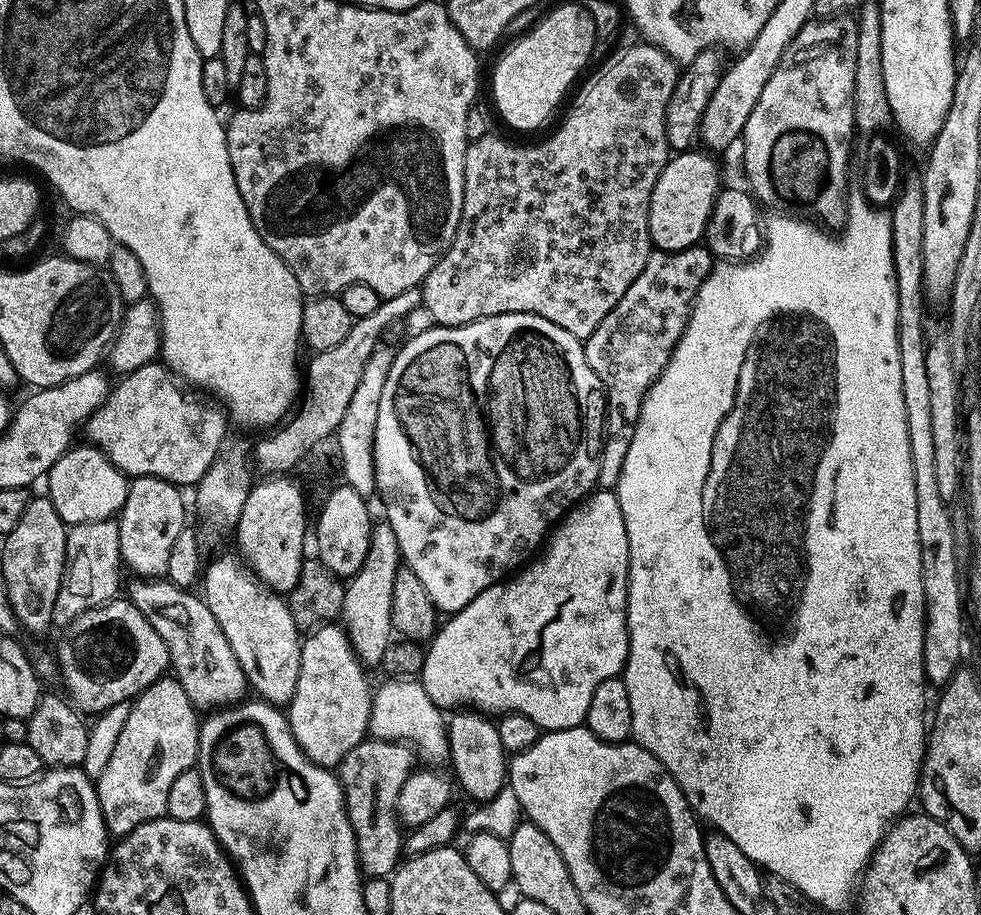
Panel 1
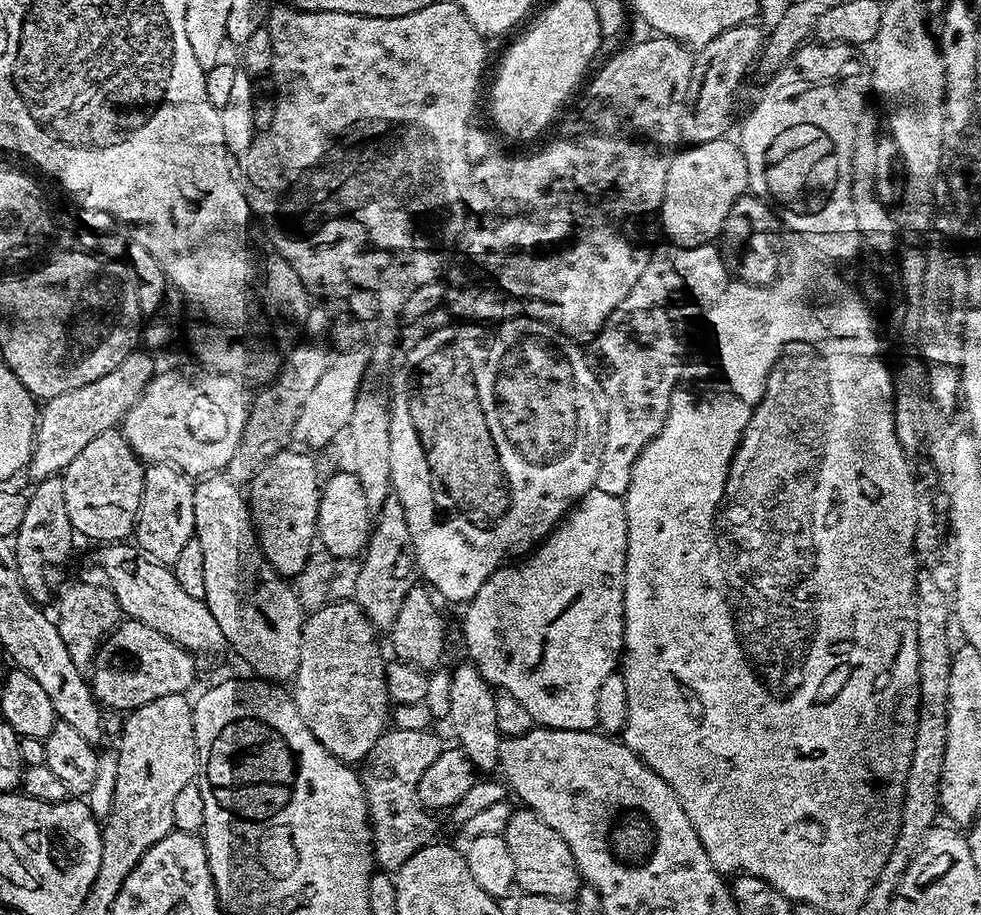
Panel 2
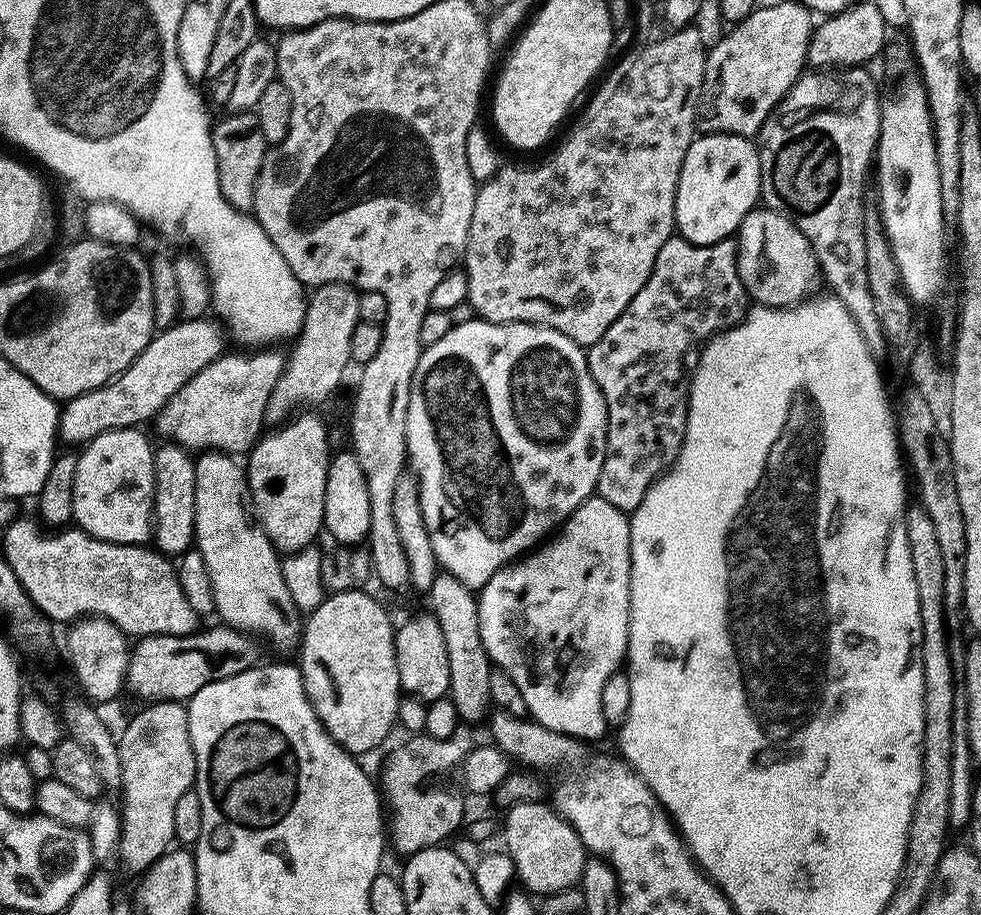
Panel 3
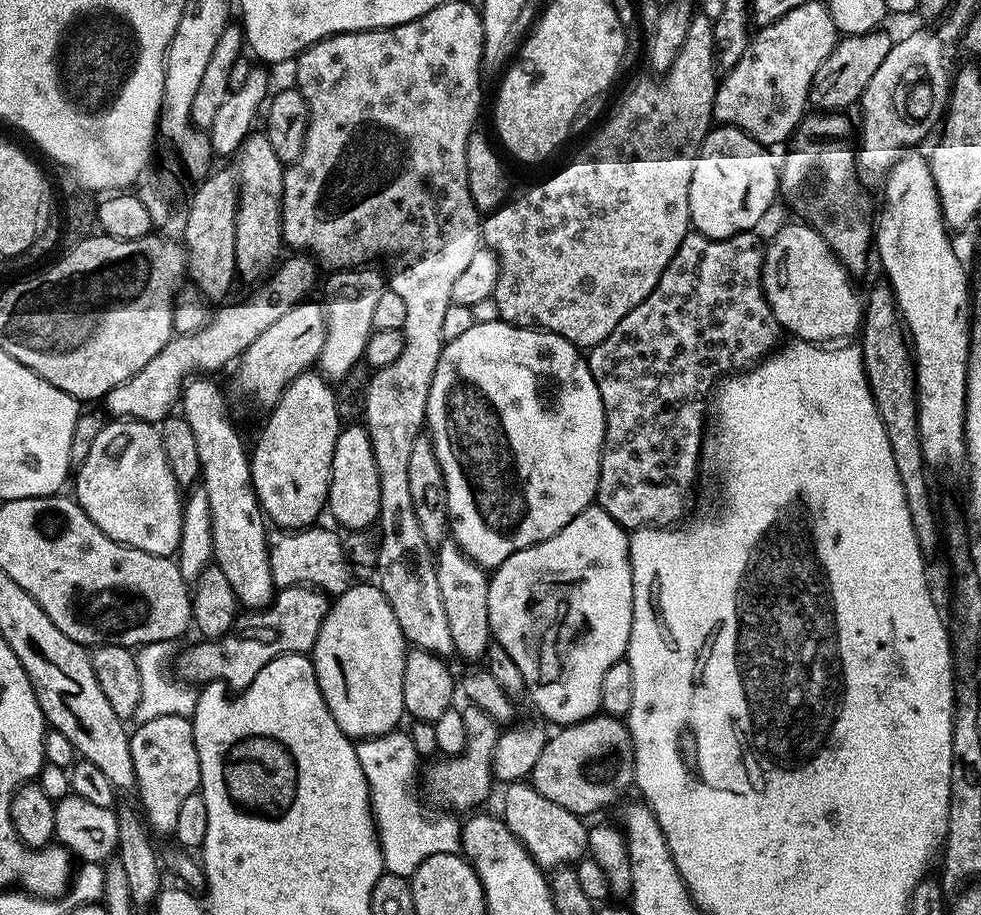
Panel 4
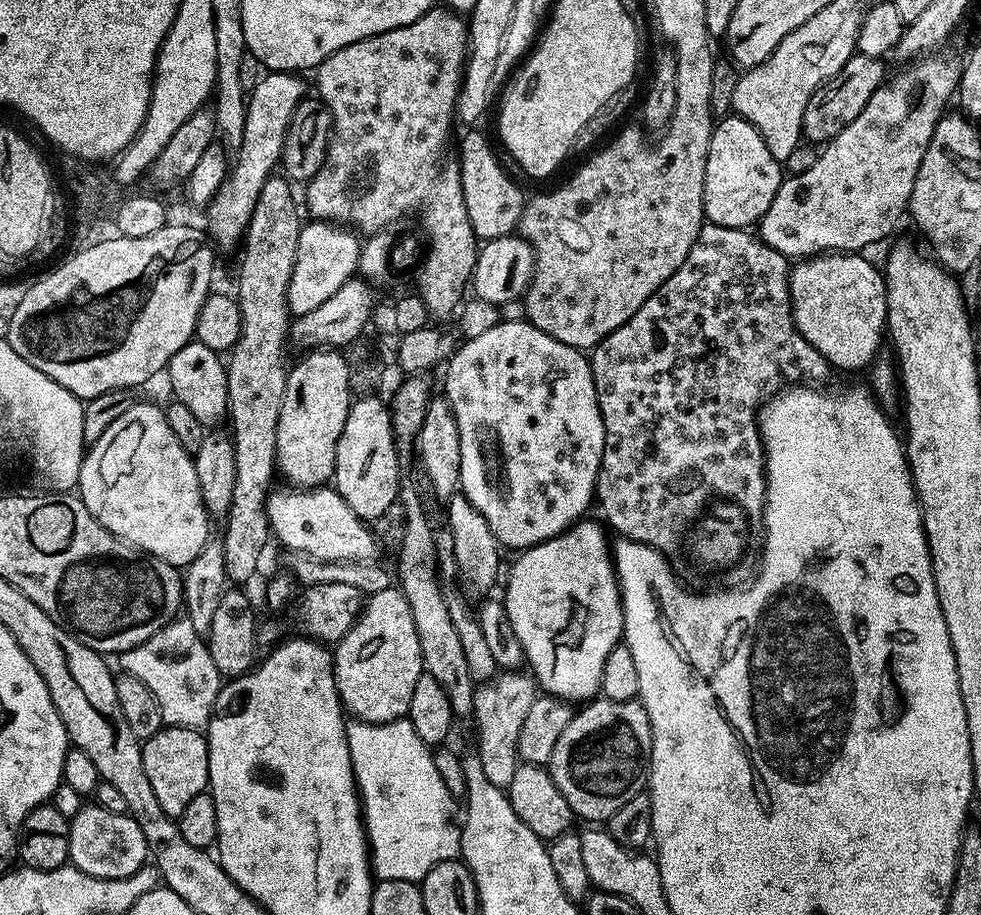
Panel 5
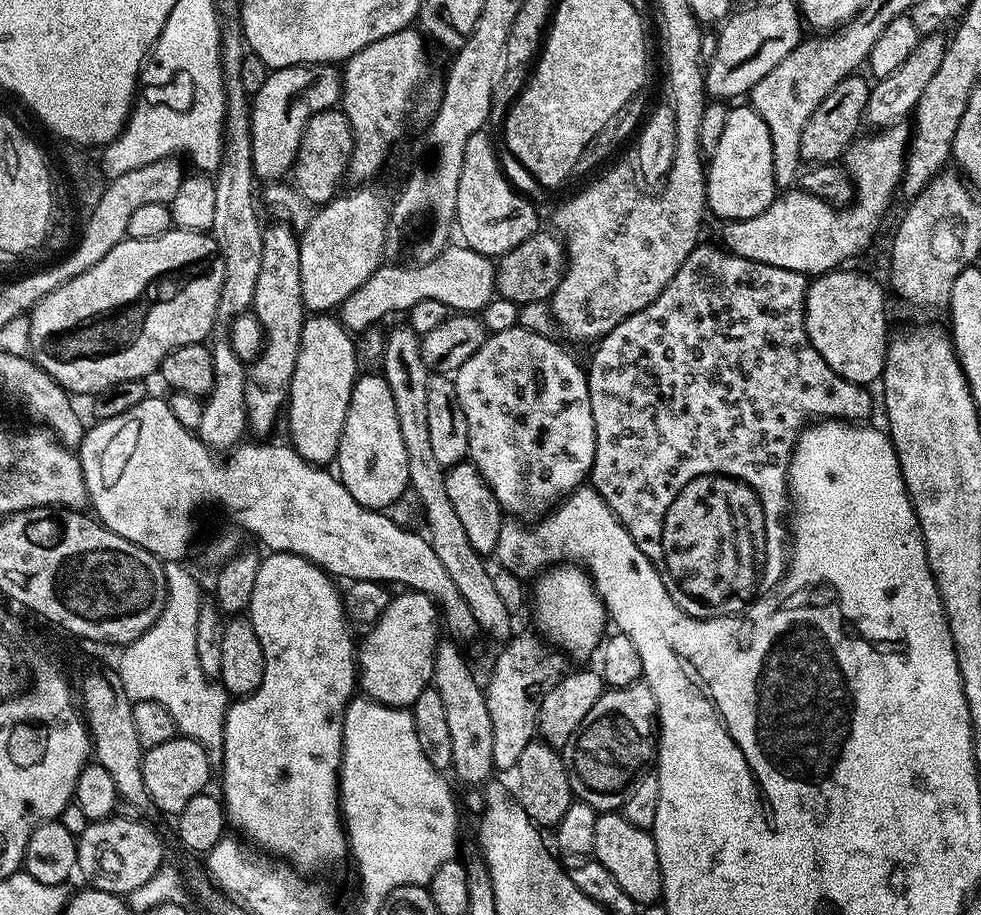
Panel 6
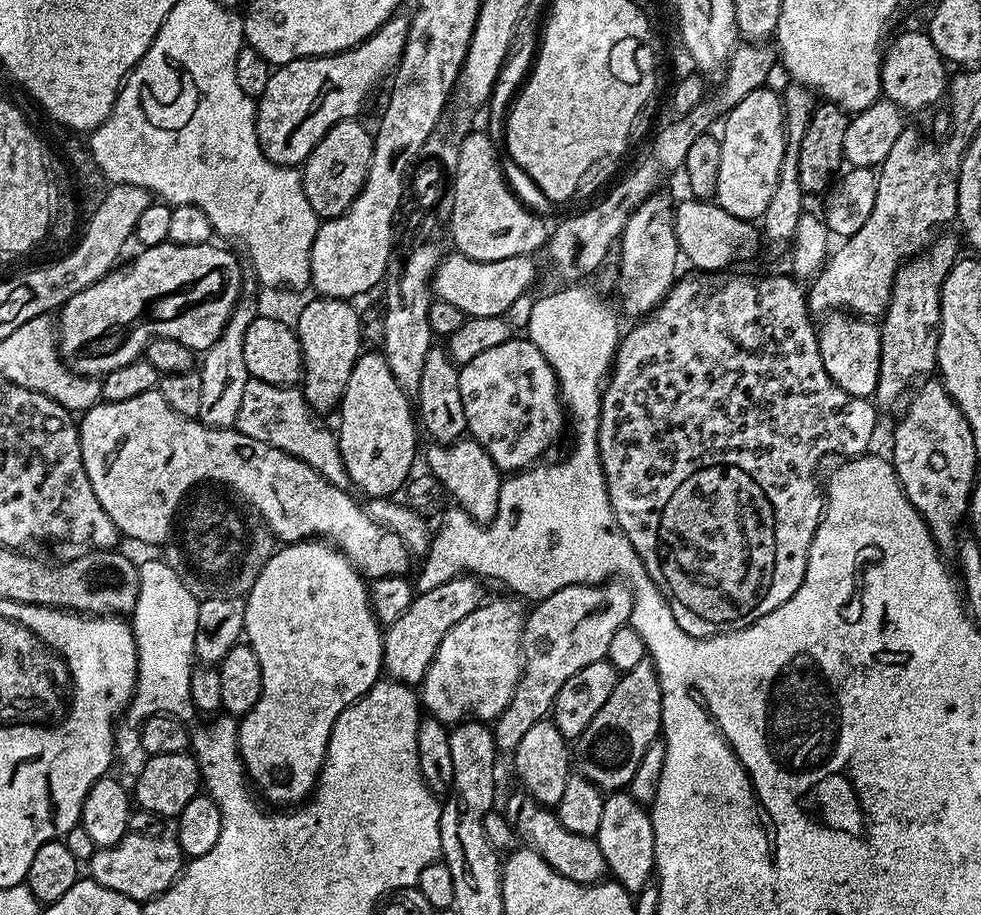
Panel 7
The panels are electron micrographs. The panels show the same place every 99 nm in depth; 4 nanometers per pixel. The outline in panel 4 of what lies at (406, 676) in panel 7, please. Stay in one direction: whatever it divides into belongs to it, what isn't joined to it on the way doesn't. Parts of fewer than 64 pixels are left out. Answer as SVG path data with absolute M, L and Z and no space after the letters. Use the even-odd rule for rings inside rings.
M353 583L331 601L310 659L334 722L353 741L397 731L396 723L405 719L404 671L409 651L402 626L398 626L386 594L375 583Z

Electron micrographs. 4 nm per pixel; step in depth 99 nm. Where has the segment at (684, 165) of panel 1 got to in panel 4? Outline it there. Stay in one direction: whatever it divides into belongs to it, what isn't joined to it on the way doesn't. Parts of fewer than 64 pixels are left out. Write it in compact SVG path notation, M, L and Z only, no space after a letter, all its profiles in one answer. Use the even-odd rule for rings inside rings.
M716 126L709 131L708 137L704 140L704 144L700 148L700 154L694 162L694 178L690 178L690 218L692 219L691 227L695 231L700 232L706 238L711 240L725 240L731 236L736 236L740 232L753 231L757 226L756 223L767 214L772 208L772 203L778 200L778 189L780 186L780 173L778 171L778 160L771 156L769 149L758 143L754 138L750 138L744 132L739 132L737 128L727 126Z

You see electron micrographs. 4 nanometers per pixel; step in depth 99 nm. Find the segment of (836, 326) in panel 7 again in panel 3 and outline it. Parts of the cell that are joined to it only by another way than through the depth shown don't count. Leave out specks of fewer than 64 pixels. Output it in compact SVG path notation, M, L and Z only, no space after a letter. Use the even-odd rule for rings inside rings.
M757 206L742 222L738 233L738 255L736 265L740 271L740 280L749 297L757 305L766 308L790 308L805 298L813 295L812 287L818 284L818 265L816 255L802 230L797 228L796 223L788 216L783 216L767 206Z

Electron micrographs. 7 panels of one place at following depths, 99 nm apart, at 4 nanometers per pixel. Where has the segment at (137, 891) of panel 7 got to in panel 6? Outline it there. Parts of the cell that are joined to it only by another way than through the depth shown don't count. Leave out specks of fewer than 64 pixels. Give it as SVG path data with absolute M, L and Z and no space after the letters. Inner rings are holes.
M115 814L107 820L85 823L76 841L76 866L79 875L88 879L91 887L103 892L130 894L138 886L146 886L156 872L161 871L164 860L164 844L160 836L140 820L126 821Z

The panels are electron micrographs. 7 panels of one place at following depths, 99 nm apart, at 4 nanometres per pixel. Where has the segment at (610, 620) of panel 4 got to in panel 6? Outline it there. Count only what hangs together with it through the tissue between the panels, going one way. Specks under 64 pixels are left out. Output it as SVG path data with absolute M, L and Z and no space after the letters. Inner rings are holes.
M564 566L559 570L548 570L535 577L536 589L532 592L532 616L536 619L535 631L551 647L559 650L565 657L573 656L576 660L584 660L588 655L595 653L599 649L605 635L604 620L606 624L606 609L604 601L600 599L596 588L592 584L592 577L587 571L571 572L571 567Z

